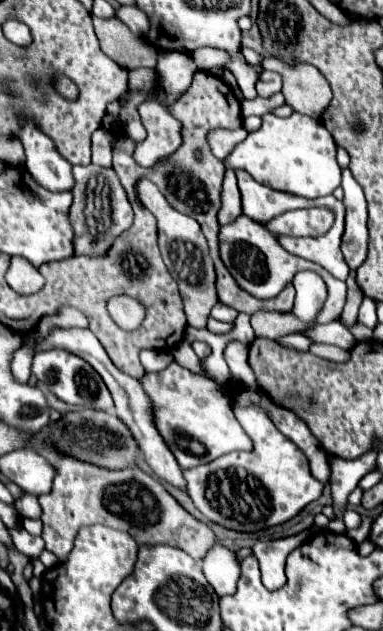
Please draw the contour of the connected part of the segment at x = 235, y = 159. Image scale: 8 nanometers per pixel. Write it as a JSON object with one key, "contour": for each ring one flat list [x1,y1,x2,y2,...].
{"contour":[[293,112,287,118,268,113,262,116,261,128,251,132,237,145,225,160,227,168,243,168,255,176,257,182,291,192,305,198,317,198,331,194,341,184,341,168,335,158,335,142,319,118,311,118,299,112]]}

